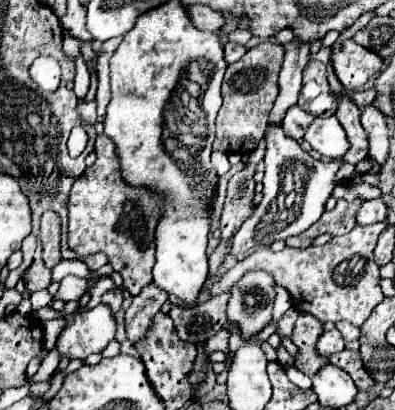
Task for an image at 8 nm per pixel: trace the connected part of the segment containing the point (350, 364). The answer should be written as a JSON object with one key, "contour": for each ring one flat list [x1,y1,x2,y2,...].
{"contour":[[343,350,343,352,337,352,337,354,331,354,329,356,329,362,343,368,351,378,353,382,357,384,359,390,369,390,375,380,367,374,361,358,359,358,359,352,349,352,349,350]]}

